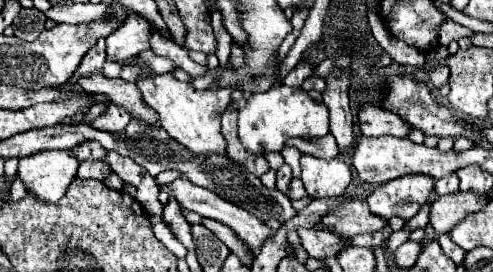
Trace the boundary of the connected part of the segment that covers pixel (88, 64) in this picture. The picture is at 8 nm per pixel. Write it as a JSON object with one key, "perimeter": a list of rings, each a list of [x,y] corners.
{"perimeter":[[[101,37],[101,39],[99,39],[99,41],[85,53],[83,61],[79,63],[75,75],[69,79],[69,83],[77,83],[79,77],[83,77],[83,75],[91,75],[91,73],[103,69],[103,63],[105,63],[105,39]]]}

